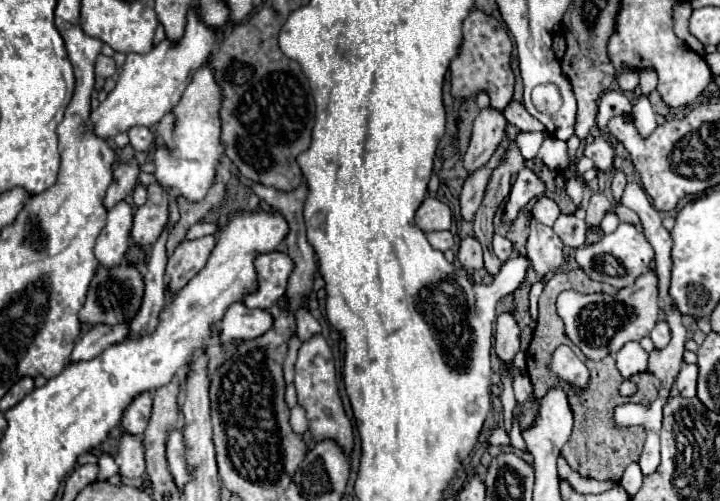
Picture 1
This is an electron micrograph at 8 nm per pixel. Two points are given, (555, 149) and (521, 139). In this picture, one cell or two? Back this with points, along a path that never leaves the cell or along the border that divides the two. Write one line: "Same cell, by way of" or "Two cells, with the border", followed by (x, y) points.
Two cells, with the border (537, 157), (542, 142), (544, 142), (544, 140), (549, 135)

